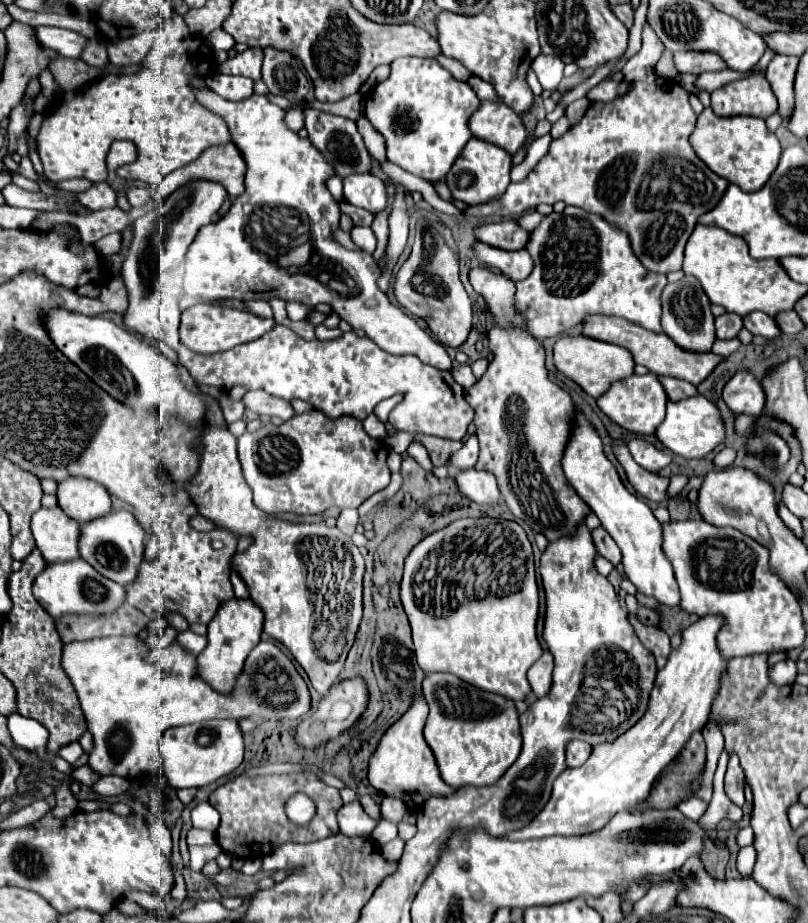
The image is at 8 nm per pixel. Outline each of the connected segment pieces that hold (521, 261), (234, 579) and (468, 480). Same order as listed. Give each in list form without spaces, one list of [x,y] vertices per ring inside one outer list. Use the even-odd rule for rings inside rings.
[[[478,241],[474,243],[474,253],[486,267],[500,269],[512,281],[522,281],[532,273],[532,257],[528,255],[526,249],[500,251]]]
[[[231,569],[230,580],[234,588],[235,597],[238,599],[246,599],[249,597],[246,584],[240,579],[240,576],[234,569]]]
[[[462,469],[454,475],[458,491],[474,503],[494,505],[500,501],[500,491],[496,485],[496,477],[488,471],[478,469]]]

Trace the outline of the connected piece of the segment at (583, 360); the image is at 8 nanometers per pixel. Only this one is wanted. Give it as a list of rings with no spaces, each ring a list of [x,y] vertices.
[[[584,335],[558,339],[554,343],[554,365],[562,375],[566,375],[574,383],[578,383],[594,399],[598,399],[602,393],[606,393],[612,381],[624,379],[624,377],[632,375],[632,371],[634,371],[634,359],[624,347],[596,341],[596,339],[590,339]]]

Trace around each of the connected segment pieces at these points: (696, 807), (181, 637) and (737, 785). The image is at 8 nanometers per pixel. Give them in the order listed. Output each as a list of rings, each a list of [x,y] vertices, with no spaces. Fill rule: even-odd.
[[[690,797],[690,799],[686,799],[686,801],[682,801],[680,803],[680,811],[682,811],[682,815],[686,815],[688,819],[700,819],[702,815],[704,815],[704,811],[706,811],[706,807],[708,807],[708,803],[704,803],[702,799],[698,799],[698,797]]]
[[[184,631],[184,633],[178,633],[176,635],[176,643],[186,649],[190,655],[198,655],[204,647],[206,647],[206,637],[200,637],[192,631]]]
[[[730,753],[730,761],[728,761],[726,770],[726,781],[724,781],[724,791],[728,795],[728,799],[742,807],[744,805],[744,771],[740,767],[740,761],[734,753]]]

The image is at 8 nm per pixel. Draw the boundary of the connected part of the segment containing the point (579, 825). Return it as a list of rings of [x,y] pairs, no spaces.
[[[708,615],[692,623],[682,635],[682,645],[670,653],[666,667],[658,671],[654,689],[650,693],[652,695],[650,705],[644,717],[630,731],[618,737],[614,743],[596,745],[590,759],[584,765],[576,769],[566,769],[554,781],[552,797],[546,803],[546,807],[538,813],[538,817],[528,827],[520,831],[512,831],[506,837],[532,839],[532,837],[546,837],[546,835],[586,835],[588,831],[598,831],[600,827],[604,827],[618,811],[626,811],[638,805],[642,799],[646,799],[660,771],[678,755],[678,751],[684,747],[690,735],[694,731],[700,731],[708,723],[708,713],[712,709],[712,701],[718,691],[718,681],[728,665],[728,661],[720,657],[720,651],[716,647],[716,633],[720,631],[720,627],[722,627],[722,617],[718,615]]]

